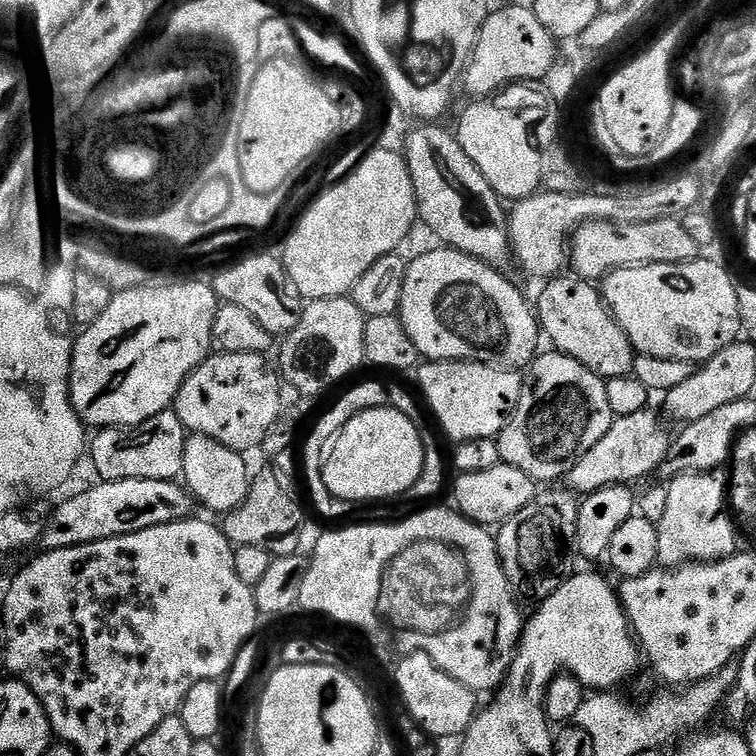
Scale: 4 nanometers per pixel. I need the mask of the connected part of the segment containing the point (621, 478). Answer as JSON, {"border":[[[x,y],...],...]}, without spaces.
{"border":[[[645,410],[638,414],[619,417],[613,423],[610,434],[578,462],[578,466],[570,473],[571,491],[576,494],[591,494],[603,488],[612,488],[616,484],[636,486],[639,480],[647,478],[664,464],[668,451],[672,448],[672,440],[664,429],[664,424],[652,413]]]}

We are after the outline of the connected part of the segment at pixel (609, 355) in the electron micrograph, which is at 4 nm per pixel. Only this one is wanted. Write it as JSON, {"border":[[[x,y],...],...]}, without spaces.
{"border":[[[579,278],[564,279],[551,281],[540,296],[538,319],[547,343],[549,340],[555,351],[582,362],[586,370],[598,374],[606,382],[629,375],[638,353],[613,316],[612,309],[605,304],[601,289]]]}

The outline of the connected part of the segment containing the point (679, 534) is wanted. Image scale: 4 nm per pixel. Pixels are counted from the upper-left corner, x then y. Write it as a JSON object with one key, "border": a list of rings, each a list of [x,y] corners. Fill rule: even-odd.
{"border":[[[723,471],[680,474],[673,484],[667,485],[667,490],[666,518],[662,518],[658,525],[661,565],[684,566],[689,562],[717,562],[737,555],[737,525],[730,515],[730,480]]]}

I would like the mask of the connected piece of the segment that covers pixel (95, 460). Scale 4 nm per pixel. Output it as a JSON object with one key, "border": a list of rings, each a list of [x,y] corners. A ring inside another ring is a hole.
{"border":[[[175,411],[158,414],[138,428],[108,428],[95,433],[90,440],[90,460],[101,481],[170,480],[179,481],[184,474],[184,455],[190,433],[182,426]]]}

